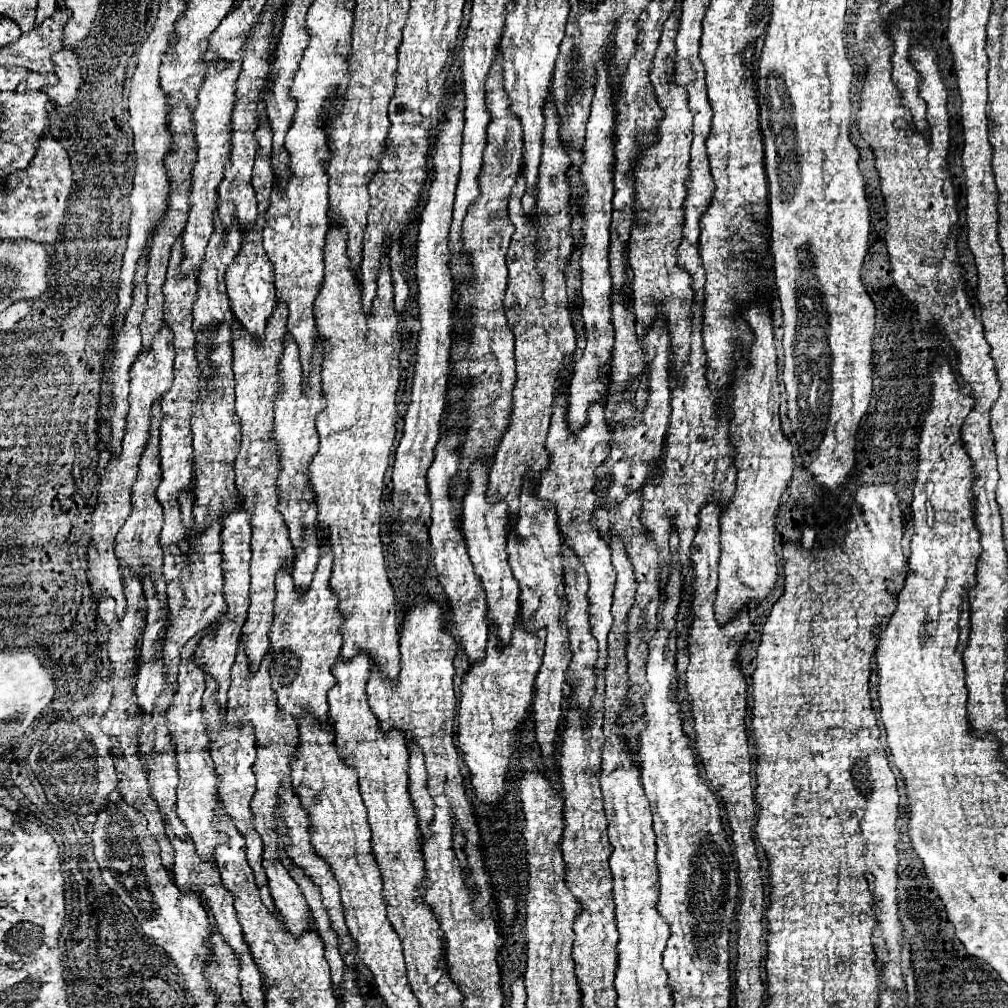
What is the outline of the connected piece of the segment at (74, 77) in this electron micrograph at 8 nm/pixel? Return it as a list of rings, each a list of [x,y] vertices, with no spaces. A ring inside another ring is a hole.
[[[61,49],[59,53],[55,53],[53,63],[57,67],[55,75],[59,77],[59,81],[57,85],[43,87],[41,91],[45,91],[51,101],[59,103],[57,107],[63,111],[63,107],[67,105],[77,105],[79,99],[79,85],[81,85],[79,59],[71,49]]]

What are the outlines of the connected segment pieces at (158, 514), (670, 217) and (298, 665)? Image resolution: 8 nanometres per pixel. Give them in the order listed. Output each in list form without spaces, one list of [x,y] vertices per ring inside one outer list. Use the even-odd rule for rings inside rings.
[[[155,405],[151,411],[151,437],[147,441],[145,453],[143,453],[141,463],[139,463],[139,477],[133,485],[133,499],[131,499],[133,511],[117,535],[115,555],[125,565],[129,565],[137,573],[137,577],[143,577],[145,573],[149,573],[153,583],[155,583],[157,597],[165,605],[165,591],[161,591],[161,587],[165,587],[165,583],[161,583],[161,581],[165,581],[163,573],[161,573],[163,571],[163,549],[159,545],[159,533],[163,527],[163,507],[159,505],[159,501],[155,497],[155,491],[161,483],[161,465],[159,465],[159,425],[161,425],[161,419],[163,419],[161,407]]]
[[[681,11],[669,17],[663,25],[659,49],[651,69],[651,83],[655,87],[655,97],[665,111],[665,117],[659,123],[659,141],[655,145],[647,145],[643,149],[643,159],[639,161],[639,169],[635,169],[637,181],[637,203],[639,205],[639,223],[631,233],[627,245],[627,261],[633,271],[633,307],[637,317],[637,333],[641,335],[661,309],[667,317],[669,335],[671,335],[671,367],[675,373],[687,361],[689,355],[689,335],[691,335],[691,275],[677,265],[677,247],[683,239],[683,199],[687,195],[685,179],[689,177],[689,147],[691,147],[691,127],[693,115],[687,107],[687,91],[675,85],[675,35],[679,29]]]
[[[323,535],[321,539],[321,557],[313,575],[313,583],[307,591],[299,591],[293,581],[291,565],[283,565],[279,569],[279,577],[275,579],[277,597],[275,597],[275,621],[269,633],[271,639],[271,679],[273,689],[277,693],[277,705],[281,713],[291,713],[299,717],[303,709],[311,709],[311,713],[327,725],[327,691],[335,685],[335,677],[331,675],[331,665],[341,649],[341,625],[343,613],[339,613],[339,597],[329,585],[331,565],[333,565],[333,549]]]

